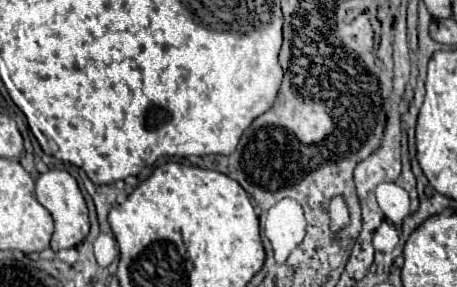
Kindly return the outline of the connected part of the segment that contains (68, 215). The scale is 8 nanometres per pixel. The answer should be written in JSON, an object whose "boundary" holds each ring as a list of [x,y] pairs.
{"boundary":[[[49,170],[35,180],[35,194],[37,194],[37,200],[51,212],[51,216],[55,220],[51,250],[57,252],[61,248],[71,248],[71,246],[81,244],[89,232],[89,218],[87,218],[87,206],[85,206],[83,194],[81,194],[75,178],[65,170]]]}

